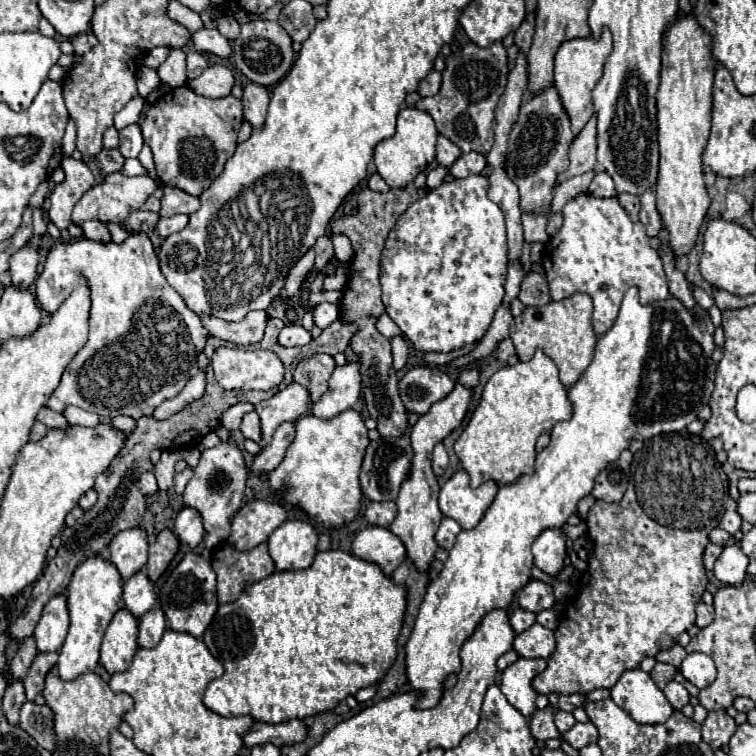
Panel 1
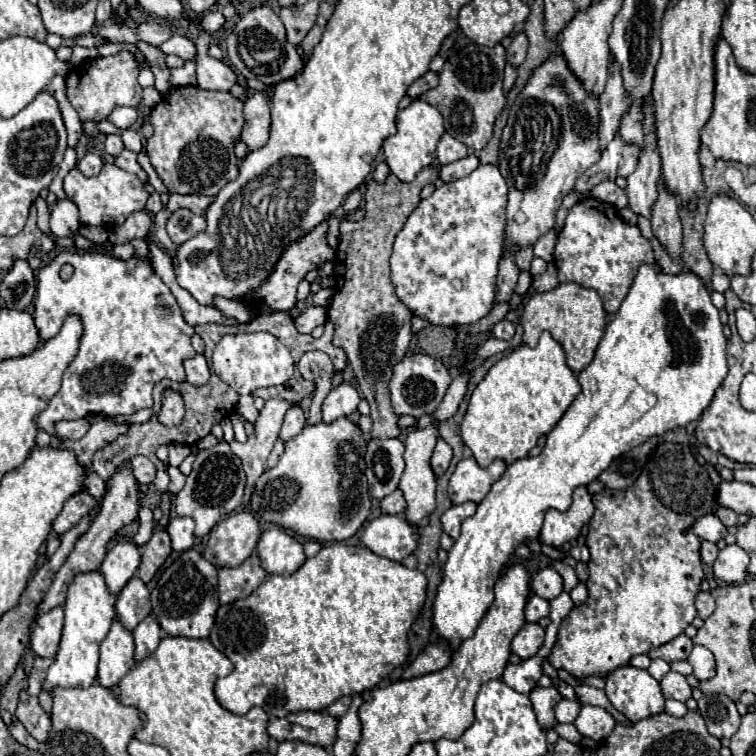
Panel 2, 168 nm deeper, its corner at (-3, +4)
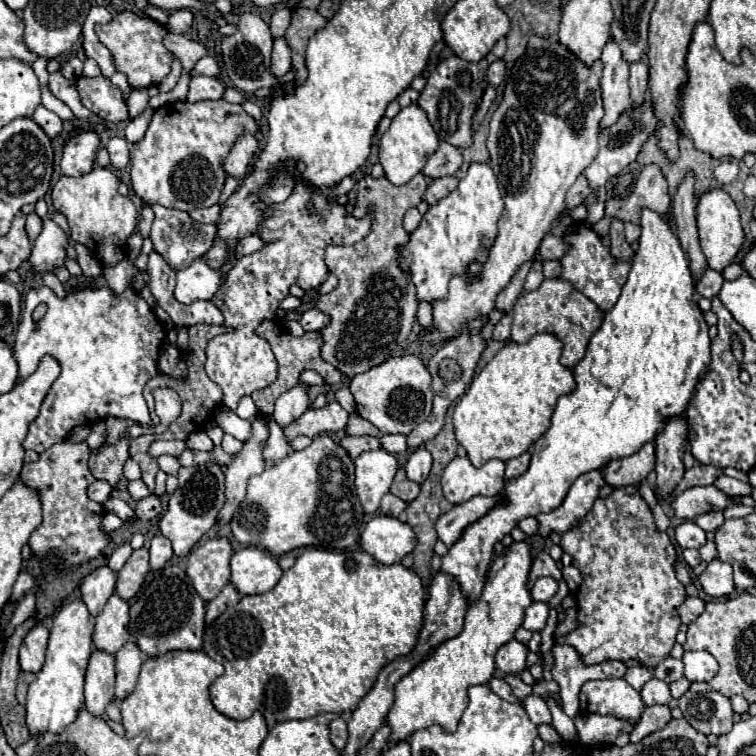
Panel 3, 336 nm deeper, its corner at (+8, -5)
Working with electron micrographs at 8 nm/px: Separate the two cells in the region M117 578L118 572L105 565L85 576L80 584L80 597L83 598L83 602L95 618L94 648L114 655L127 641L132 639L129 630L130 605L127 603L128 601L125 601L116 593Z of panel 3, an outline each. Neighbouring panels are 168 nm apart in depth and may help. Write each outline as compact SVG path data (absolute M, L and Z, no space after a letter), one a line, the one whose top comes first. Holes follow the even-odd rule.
M108 565L99 567L84 577L80 584L80 597L94 618L103 611L109 597L116 593L117 578L118 572Z
M115 593L109 597L103 611L96 615L94 648L116 655L117 651L132 639L129 630L130 605L127 602Z

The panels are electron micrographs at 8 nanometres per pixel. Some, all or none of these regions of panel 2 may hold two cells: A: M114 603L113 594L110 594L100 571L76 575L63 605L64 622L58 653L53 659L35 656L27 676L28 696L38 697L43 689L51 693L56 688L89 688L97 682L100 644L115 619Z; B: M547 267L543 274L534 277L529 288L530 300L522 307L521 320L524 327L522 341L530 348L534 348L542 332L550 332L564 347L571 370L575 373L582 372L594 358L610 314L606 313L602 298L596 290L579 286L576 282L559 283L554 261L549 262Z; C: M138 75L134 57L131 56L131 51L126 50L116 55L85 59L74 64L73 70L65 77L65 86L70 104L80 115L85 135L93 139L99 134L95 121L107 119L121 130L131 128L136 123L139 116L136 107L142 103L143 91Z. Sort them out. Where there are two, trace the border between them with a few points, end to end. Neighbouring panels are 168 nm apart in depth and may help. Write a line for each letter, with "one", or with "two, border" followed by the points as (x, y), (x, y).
A: two, border (53, 659), (45, 673), (41, 686), (42, 689)
B: two, border (559, 283), (547, 291), (537, 291), (531, 295)
C: two, border (135, 108), (117, 106), (107, 118)

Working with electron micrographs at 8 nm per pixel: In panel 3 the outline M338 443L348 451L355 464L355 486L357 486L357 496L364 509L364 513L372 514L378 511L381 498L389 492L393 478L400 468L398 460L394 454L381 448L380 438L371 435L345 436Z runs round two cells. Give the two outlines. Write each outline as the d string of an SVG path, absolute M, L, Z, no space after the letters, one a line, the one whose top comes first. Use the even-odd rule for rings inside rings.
M371 435L360 436L345 436L338 443L346 451L348 451L351 459L357 459L358 455L364 453L364 451L372 451L377 448L381 448L380 438Z
M377 448L364 451L354 459L355 486L364 513L378 511L381 498L389 492L393 478L400 468L394 454Z

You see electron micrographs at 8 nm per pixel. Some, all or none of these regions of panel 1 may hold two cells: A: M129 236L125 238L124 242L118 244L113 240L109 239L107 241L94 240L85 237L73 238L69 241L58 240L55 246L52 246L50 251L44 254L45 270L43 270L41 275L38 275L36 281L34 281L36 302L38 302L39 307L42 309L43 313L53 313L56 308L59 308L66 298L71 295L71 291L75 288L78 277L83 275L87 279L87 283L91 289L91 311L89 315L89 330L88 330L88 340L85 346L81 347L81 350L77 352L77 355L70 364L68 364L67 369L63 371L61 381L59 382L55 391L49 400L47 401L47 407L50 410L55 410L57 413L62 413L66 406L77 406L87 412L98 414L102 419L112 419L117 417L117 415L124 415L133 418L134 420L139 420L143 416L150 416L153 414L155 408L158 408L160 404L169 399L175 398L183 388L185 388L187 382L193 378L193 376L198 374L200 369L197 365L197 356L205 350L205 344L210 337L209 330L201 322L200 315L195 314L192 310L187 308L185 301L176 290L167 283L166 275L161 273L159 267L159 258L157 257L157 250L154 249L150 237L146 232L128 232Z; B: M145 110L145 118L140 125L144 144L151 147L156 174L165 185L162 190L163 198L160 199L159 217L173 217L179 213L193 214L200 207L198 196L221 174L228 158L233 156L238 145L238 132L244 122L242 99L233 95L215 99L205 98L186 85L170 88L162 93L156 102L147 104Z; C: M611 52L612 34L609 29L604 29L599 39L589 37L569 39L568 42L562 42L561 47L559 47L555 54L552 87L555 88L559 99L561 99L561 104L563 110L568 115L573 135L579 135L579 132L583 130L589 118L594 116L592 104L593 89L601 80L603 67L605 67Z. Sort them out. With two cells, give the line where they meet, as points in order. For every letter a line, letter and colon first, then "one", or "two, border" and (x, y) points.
A: one
B: two, border (165, 186), (173, 185), (186, 193), (197, 196)
C: one

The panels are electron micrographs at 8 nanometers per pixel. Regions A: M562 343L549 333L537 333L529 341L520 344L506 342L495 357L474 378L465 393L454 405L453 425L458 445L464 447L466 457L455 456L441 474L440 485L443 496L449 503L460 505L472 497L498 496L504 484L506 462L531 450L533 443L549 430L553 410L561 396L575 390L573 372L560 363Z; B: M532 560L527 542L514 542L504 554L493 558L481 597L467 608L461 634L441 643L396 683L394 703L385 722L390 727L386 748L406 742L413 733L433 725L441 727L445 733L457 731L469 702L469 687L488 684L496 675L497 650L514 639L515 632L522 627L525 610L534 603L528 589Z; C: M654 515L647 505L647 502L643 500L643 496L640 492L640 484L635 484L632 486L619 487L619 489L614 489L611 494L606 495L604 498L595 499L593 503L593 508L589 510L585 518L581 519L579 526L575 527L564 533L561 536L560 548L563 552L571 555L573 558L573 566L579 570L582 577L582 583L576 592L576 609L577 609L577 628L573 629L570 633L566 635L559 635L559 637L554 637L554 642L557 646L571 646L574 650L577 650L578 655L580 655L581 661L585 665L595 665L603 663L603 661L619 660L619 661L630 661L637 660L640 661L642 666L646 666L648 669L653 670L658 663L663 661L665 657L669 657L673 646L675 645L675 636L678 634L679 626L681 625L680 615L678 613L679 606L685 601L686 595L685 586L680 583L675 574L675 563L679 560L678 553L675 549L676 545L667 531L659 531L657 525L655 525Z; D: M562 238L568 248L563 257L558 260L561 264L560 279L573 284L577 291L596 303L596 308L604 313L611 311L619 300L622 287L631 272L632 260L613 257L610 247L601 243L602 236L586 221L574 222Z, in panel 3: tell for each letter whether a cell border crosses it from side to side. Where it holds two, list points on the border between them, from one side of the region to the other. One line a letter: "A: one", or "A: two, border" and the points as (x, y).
A: two, border (466, 455), (475, 467), (482, 465), (491, 458), (499, 458), (505, 462)
B: one
C: one
D: one

